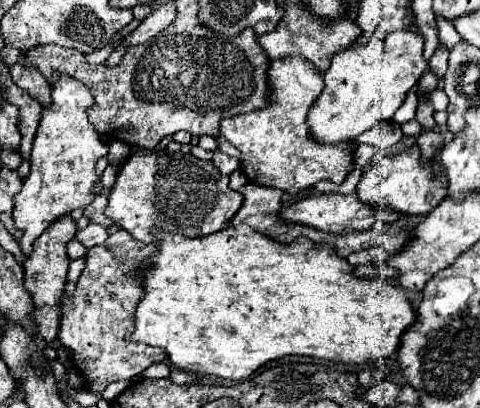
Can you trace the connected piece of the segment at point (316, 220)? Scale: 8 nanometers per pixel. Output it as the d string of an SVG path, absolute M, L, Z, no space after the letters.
M320 194L320 196L302 198L302 200L290 204L288 208L282 208L280 218L286 220L286 222L294 222L294 224L310 226L310 228L316 228L316 230L322 230L322 232L332 232L332 234L344 236L344 232L368 230L376 222L394 222L402 216L392 212L392 208L374 210L374 208L366 206L364 202L360 202L356 194Z

